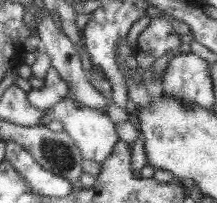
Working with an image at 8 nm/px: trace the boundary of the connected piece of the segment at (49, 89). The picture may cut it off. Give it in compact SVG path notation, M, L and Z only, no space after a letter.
M50 66L43 78L43 84L38 89L31 89L26 97L32 107L45 111L62 101L67 94L67 85L60 79L57 71Z

